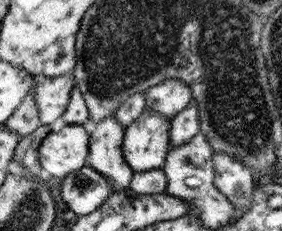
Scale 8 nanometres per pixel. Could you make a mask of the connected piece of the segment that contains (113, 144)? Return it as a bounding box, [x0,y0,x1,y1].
[86,114,134,193]

